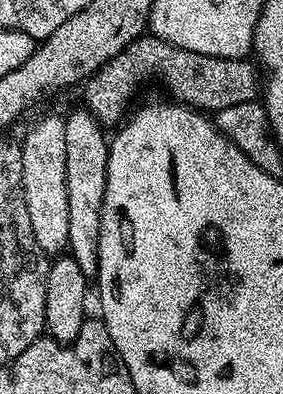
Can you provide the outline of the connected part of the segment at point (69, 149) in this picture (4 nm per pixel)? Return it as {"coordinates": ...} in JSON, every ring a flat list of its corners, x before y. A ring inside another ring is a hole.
{"coordinates":[[79,107,65,117,65,195,69,199,69,255,88,279,99,271,101,211,107,186,107,146,109,137,86,108]]}

